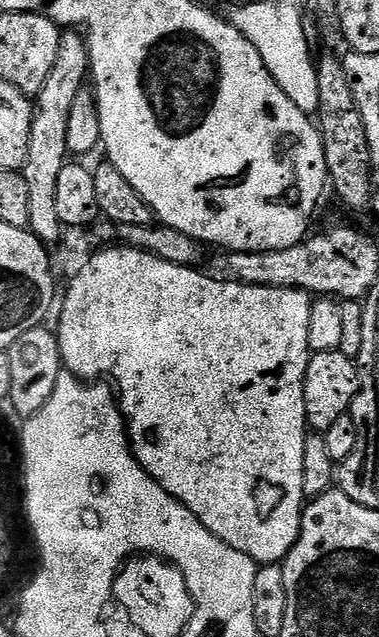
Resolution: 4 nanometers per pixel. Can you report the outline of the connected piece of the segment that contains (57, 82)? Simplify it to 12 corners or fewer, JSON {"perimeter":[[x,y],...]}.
{"perimeter":[[62,33],[55,68],[35,96],[23,171],[28,229],[57,244],[55,180],[67,161],[67,120],[90,77],[89,48]]}

